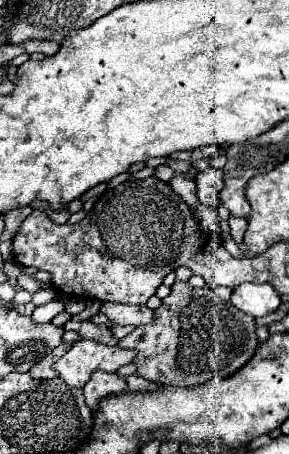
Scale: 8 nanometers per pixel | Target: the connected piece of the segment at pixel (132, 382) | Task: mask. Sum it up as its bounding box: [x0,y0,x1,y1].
[126,374,158,392]

